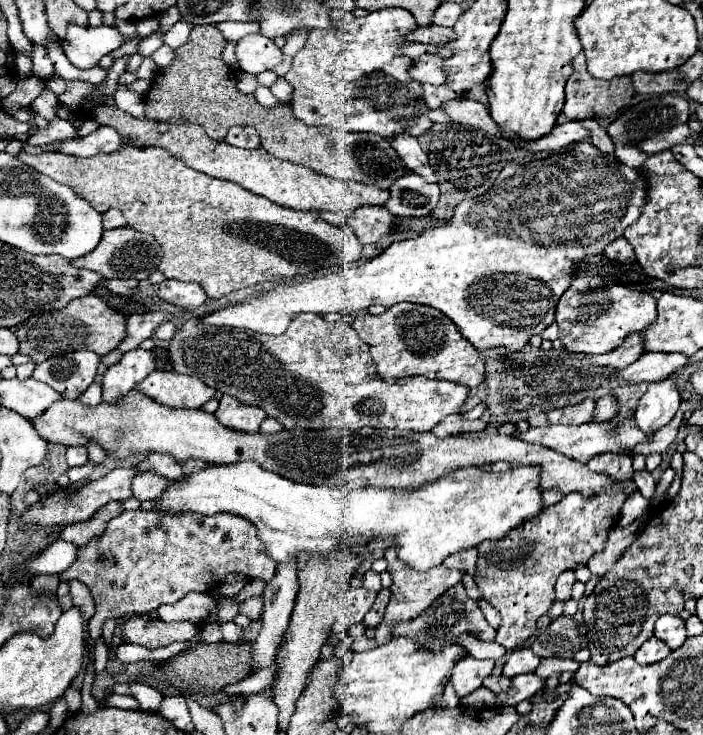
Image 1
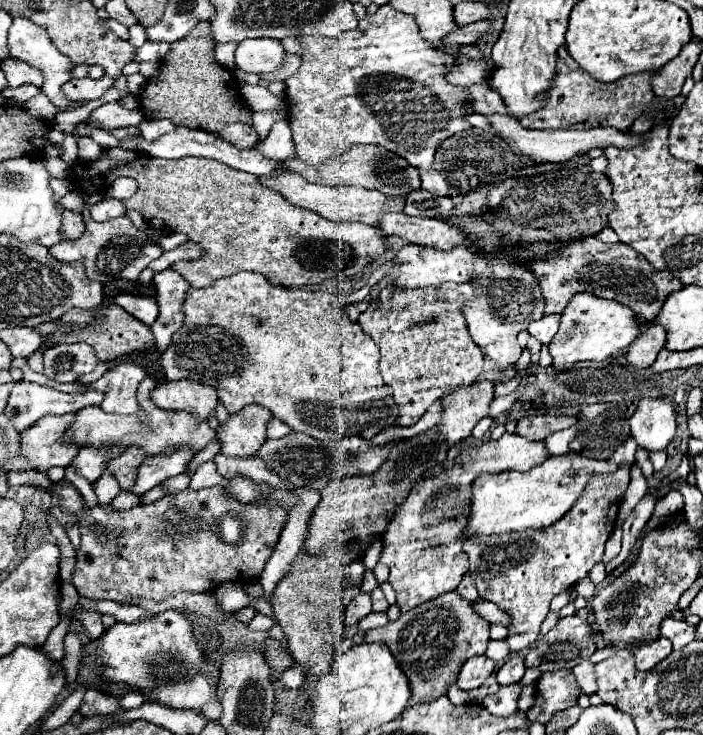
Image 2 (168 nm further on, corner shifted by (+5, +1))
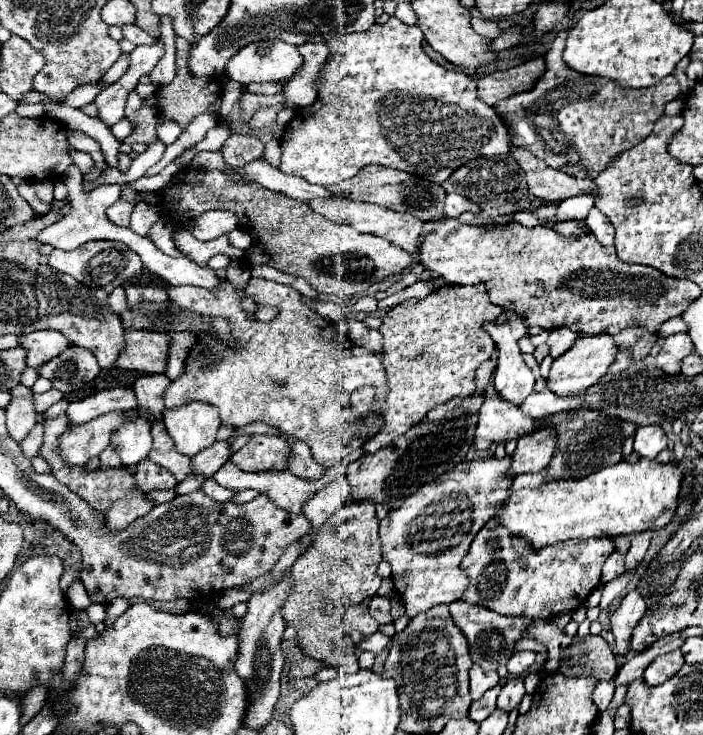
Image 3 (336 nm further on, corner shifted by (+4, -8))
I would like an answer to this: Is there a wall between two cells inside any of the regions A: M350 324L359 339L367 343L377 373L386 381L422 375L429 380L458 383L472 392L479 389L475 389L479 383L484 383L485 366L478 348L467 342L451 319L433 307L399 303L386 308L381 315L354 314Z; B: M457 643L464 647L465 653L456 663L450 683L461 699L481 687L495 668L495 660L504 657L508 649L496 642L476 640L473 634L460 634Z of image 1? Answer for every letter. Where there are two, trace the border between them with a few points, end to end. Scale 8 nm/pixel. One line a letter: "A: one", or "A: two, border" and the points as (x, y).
A: one
B: two, border (465, 653), (480, 659), (492, 658), (494, 660)

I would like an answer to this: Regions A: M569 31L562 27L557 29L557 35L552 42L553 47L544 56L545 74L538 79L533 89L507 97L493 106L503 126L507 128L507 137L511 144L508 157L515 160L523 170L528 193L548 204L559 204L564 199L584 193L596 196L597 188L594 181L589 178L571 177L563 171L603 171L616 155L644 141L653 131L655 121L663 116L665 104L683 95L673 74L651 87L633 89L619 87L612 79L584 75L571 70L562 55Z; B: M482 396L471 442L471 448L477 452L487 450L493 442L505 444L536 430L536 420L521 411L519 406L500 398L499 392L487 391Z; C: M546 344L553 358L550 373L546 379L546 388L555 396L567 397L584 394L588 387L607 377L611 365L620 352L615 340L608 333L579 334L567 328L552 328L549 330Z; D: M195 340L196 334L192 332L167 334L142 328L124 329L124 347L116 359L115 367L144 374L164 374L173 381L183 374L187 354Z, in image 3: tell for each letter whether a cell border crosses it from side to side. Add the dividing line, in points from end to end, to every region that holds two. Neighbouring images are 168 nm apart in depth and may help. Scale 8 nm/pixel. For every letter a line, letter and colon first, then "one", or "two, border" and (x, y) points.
A: two, border (511, 145), (522, 146), (550, 166), (562, 171)
B: one
C: two, border (580, 334), (567, 350), (553, 359)
D: two, border (168, 334), (169, 347), (167, 349), (164, 373)

